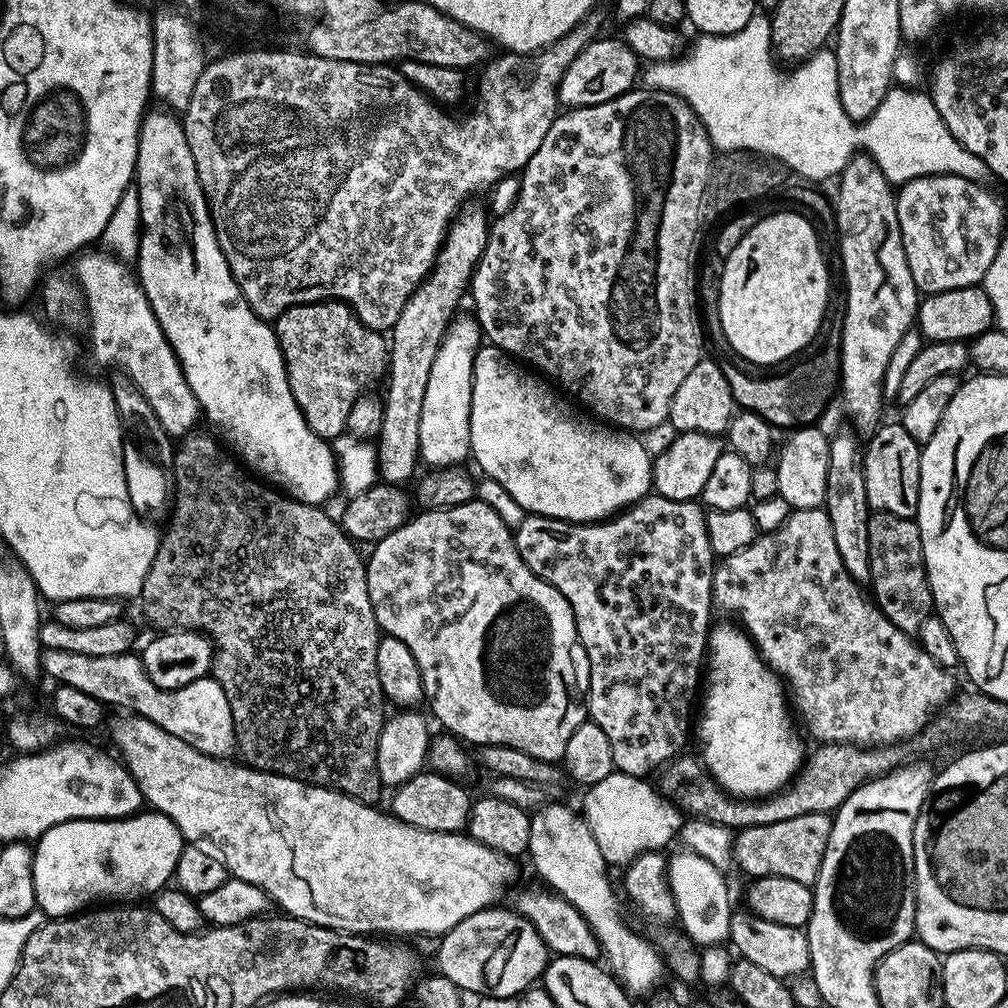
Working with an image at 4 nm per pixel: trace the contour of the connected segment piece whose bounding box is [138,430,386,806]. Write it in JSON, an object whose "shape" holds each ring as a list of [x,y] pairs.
{"shape":[[[200,431],[189,432],[174,448],[174,495],[170,500],[172,521],[160,536],[154,562],[142,582],[138,600],[139,603],[144,603],[144,616],[156,630],[195,629],[211,640],[214,651],[210,675],[225,691],[230,713],[233,715],[238,756],[247,767],[257,768],[260,772],[276,772],[279,776],[289,776],[295,780],[306,780],[310,784],[321,784],[324,788],[332,788],[336,792],[361,800],[364,804],[379,805],[382,785],[378,774],[378,740],[386,719],[386,699],[382,686],[379,685],[378,670],[375,668],[382,633],[370,606],[368,569],[365,561],[362,556],[360,560],[359,554],[356,553],[357,545],[345,535],[335,519],[332,521],[323,512],[323,507],[303,504],[300,500],[281,494],[275,487],[259,479],[251,480],[247,476],[249,473],[221,447],[215,435],[207,436]]]}

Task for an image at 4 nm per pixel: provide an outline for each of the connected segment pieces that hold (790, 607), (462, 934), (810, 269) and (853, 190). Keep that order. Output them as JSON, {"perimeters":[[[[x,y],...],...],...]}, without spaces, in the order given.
{"perimeters":[[[[823,507],[795,509],[782,526],[778,526],[772,532],[757,535],[751,544],[723,557],[715,565],[712,573],[712,602],[719,611],[721,608],[722,611],[733,612],[737,616],[735,619],[739,627],[747,632],[765,664],[784,681],[795,715],[804,719],[803,731],[808,731],[820,744],[856,744],[859,748],[866,748],[907,741],[913,736],[919,736],[932,723],[934,714],[939,713],[958,691],[953,673],[934,662],[934,658],[930,658],[930,654],[926,654],[926,650],[921,648],[909,633],[898,630],[894,622],[884,617],[866,595],[865,589],[856,583],[846,566],[842,566],[842,554],[838,554],[838,546],[834,543],[834,530]]],[[[500,907],[476,911],[445,932],[439,941],[437,971],[466,994],[472,992],[489,999],[513,999],[541,979],[548,966],[548,947],[534,925],[513,909]]],[[[779,211],[773,216],[761,215],[733,252],[724,257],[720,279],[719,335],[724,336],[725,345],[734,343],[743,353],[742,360],[752,364],[780,366],[803,353],[813,343],[828,308],[828,264],[814,225],[798,214]]],[[[857,154],[848,159],[848,164],[838,177],[840,185],[836,188],[836,196],[834,195],[834,211],[836,214],[836,234],[838,237],[838,245],[840,244],[840,260],[846,278],[846,308],[844,310],[844,320],[842,322],[842,334],[838,347],[840,350],[840,386],[839,391],[844,392],[844,408],[848,411],[848,416],[852,419],[851,427],[855,429],[861,437],[867,438],[876,433],[876,429],[882,423],[880,411],[884,408],[886,397],[884,395],[884,375],[886,374],[886,366],[890,366],[890,357],[894,352],[898,343],[905,334],[911,329],[915,323],[916,312],[919,308],[920,291],[914,282],[913,275],[910,273],[909,263],[906,260],[906,250],[902,242],[902,234],[898,226],[898,214],[896,213],[896,192],[894,186],[886,178],[886,174],[882,174],[882,170],[878,166],[878,162],[874,157],[867,154]]]]}

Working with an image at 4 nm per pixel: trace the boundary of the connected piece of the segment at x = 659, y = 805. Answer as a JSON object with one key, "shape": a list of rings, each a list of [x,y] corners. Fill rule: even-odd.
{"shape":[[[612,771],[606,778],[602,778],[596,784],[591,785],[585,792],[587,792],[584,798],[584,808],[582,807],[582,814],[587,822],[587,825],[590,826],[591,833],[594,834],[594,840],[598,845],[598,850],[601,851],[602,856],[605,861],[610,866],[616,866],[616,864],[620,864],[619,866],[627,865],[627,863],[633,858],[637,856],[637,854],[642,852],[649,851],[659,851],[666,848],[666,844],[676,835],[676,837],[681,833],[684,825],[684,816],[683,813],[676,807],[675,804],[669,803],[667,799],[665,799],[659,791],[652,787],[650,788],[646,783],[648,783],[643,777],[627,775],[624,772]]]}

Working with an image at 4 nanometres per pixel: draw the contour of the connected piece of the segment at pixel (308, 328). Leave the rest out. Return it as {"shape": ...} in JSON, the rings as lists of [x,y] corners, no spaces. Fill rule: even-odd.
{"shape":[[[319,300],[317,304],[299,304],[288,308],[274,321],[290,390],[302,410],[310,430],[332,442],[345,431],[350,406],[365,395],[367,384],[385,375],[389,367],[389,341],[381,333],[367,328],[351,308],[338,300]]]}

